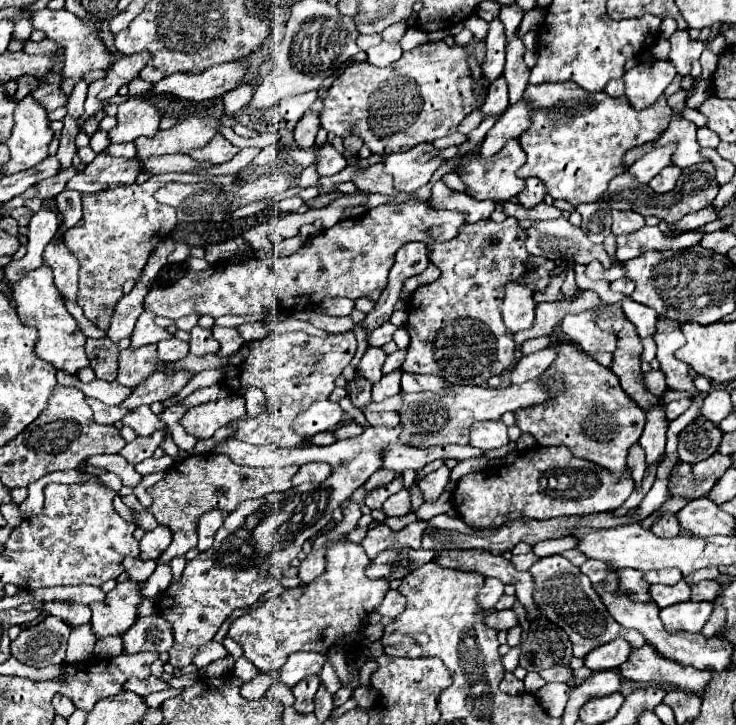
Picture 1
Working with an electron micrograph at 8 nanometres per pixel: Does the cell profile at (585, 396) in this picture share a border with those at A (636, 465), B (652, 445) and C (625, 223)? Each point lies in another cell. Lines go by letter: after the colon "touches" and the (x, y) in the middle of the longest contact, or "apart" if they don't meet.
A: touches (627, 455)
B: touches (643, 428)
C: apart

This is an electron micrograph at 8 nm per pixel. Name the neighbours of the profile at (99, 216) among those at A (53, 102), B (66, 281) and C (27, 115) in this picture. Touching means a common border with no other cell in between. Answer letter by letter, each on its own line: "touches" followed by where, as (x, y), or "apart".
A: apart
B: touches (77, 266)
C: apart

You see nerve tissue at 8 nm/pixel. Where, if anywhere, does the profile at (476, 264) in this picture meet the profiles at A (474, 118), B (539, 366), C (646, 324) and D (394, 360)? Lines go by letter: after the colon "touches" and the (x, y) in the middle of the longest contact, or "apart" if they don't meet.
A: apart
B: touches (515, 363)
C: apart
D: touches (404, 358)

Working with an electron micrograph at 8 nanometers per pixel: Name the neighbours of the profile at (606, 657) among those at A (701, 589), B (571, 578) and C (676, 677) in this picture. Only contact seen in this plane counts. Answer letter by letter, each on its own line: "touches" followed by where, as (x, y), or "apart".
A: apart
B: touches (626, 641)
C: touches (626, 660)

